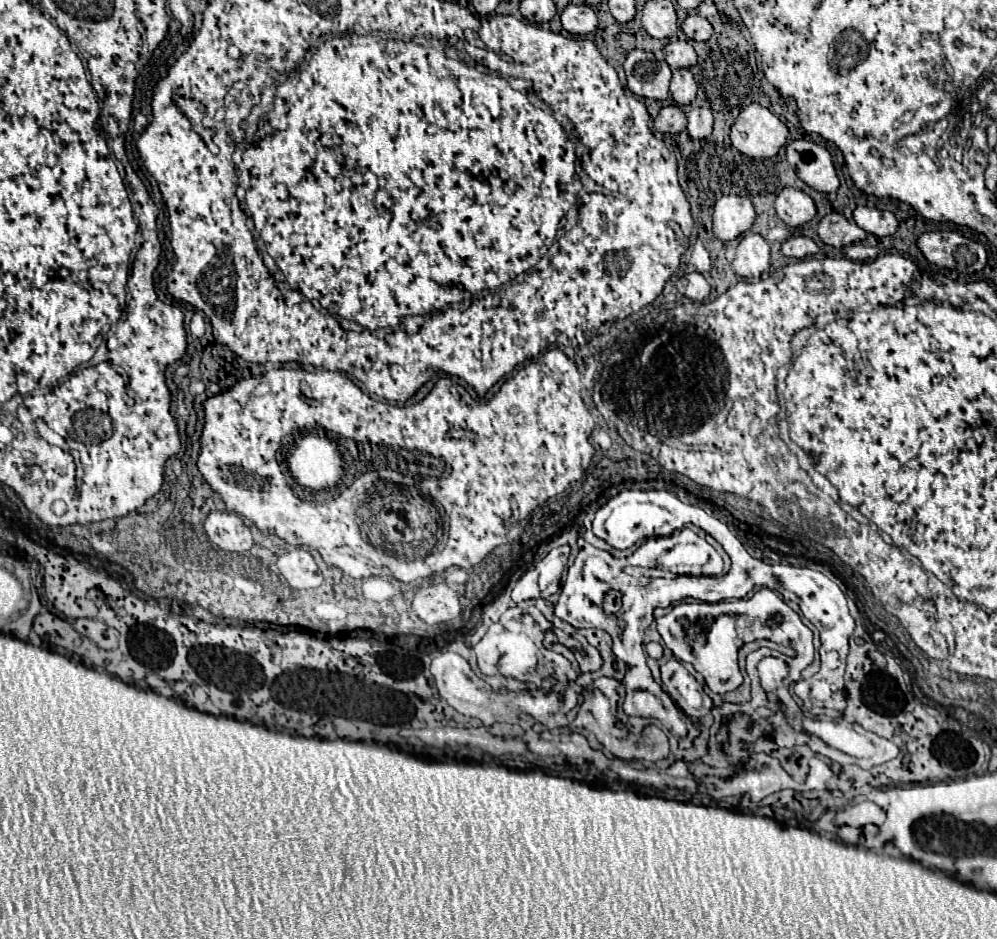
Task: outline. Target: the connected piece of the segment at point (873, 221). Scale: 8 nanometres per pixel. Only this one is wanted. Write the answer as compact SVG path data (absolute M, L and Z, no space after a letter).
M857 207L853 211L853 221L865 229L867 233L873 233L877 237L893 235L897 231L897 217L887 209L875 209L875 207Z

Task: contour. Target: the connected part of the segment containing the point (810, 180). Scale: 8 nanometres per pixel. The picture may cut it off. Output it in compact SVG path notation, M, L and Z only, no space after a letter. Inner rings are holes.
M791 141L787 147L787 161L795 167L797 177L811 189L833 193L839 189L839 177L831 153L813 141Z

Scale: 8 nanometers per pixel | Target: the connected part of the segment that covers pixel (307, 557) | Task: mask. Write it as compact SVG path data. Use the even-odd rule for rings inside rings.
M303 547L283 553L277 561L277 569L293 589L313 589L323 583L323 573L319 571L313 555Z

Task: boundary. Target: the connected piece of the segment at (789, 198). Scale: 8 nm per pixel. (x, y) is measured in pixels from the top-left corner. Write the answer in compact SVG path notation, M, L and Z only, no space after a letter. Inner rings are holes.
M787 187L775 199L777 215L791 227L801 227L803 223L811 221L817 213L813 199L799 189Z

